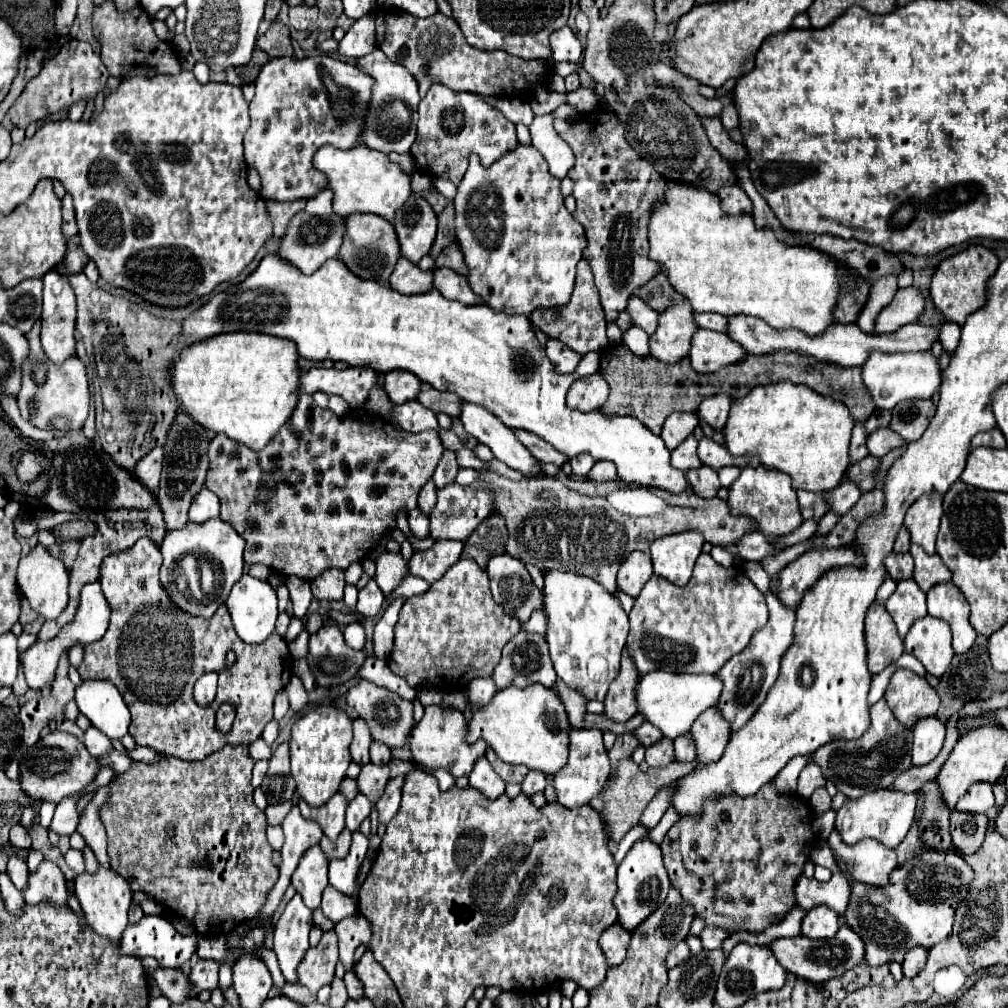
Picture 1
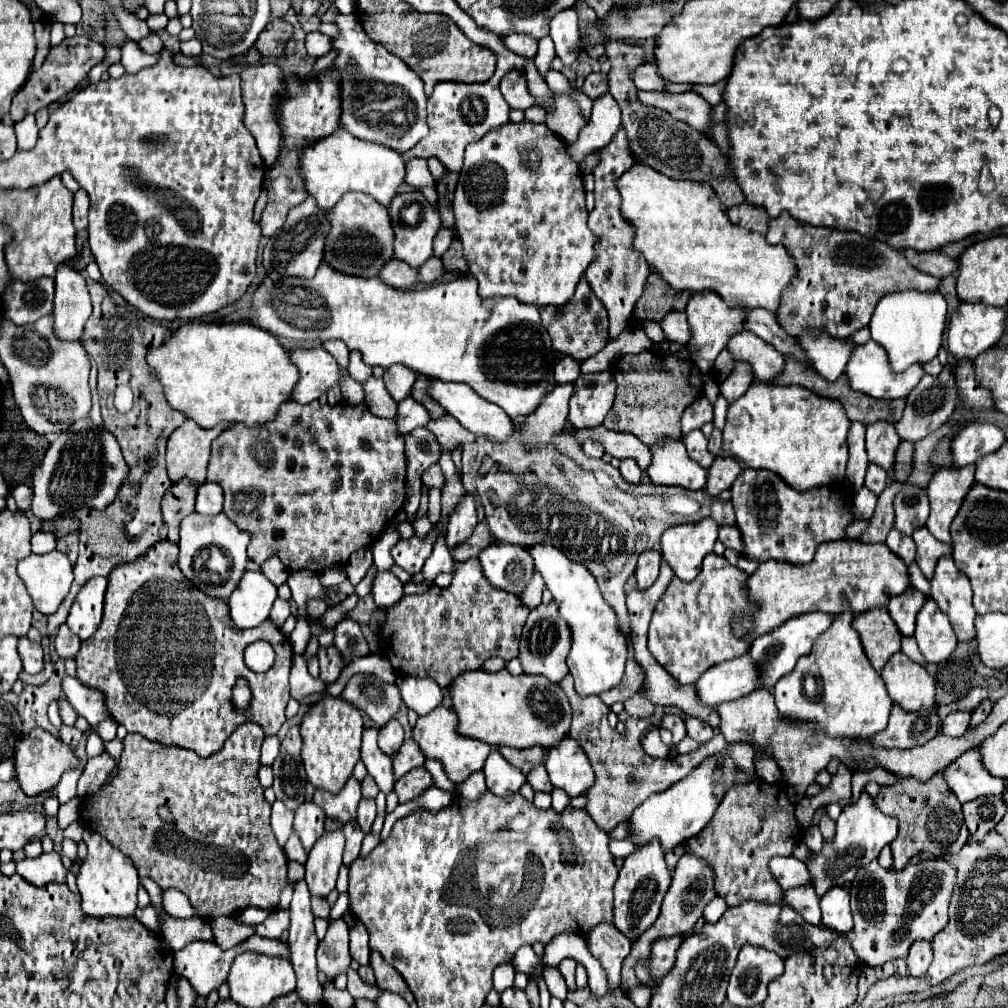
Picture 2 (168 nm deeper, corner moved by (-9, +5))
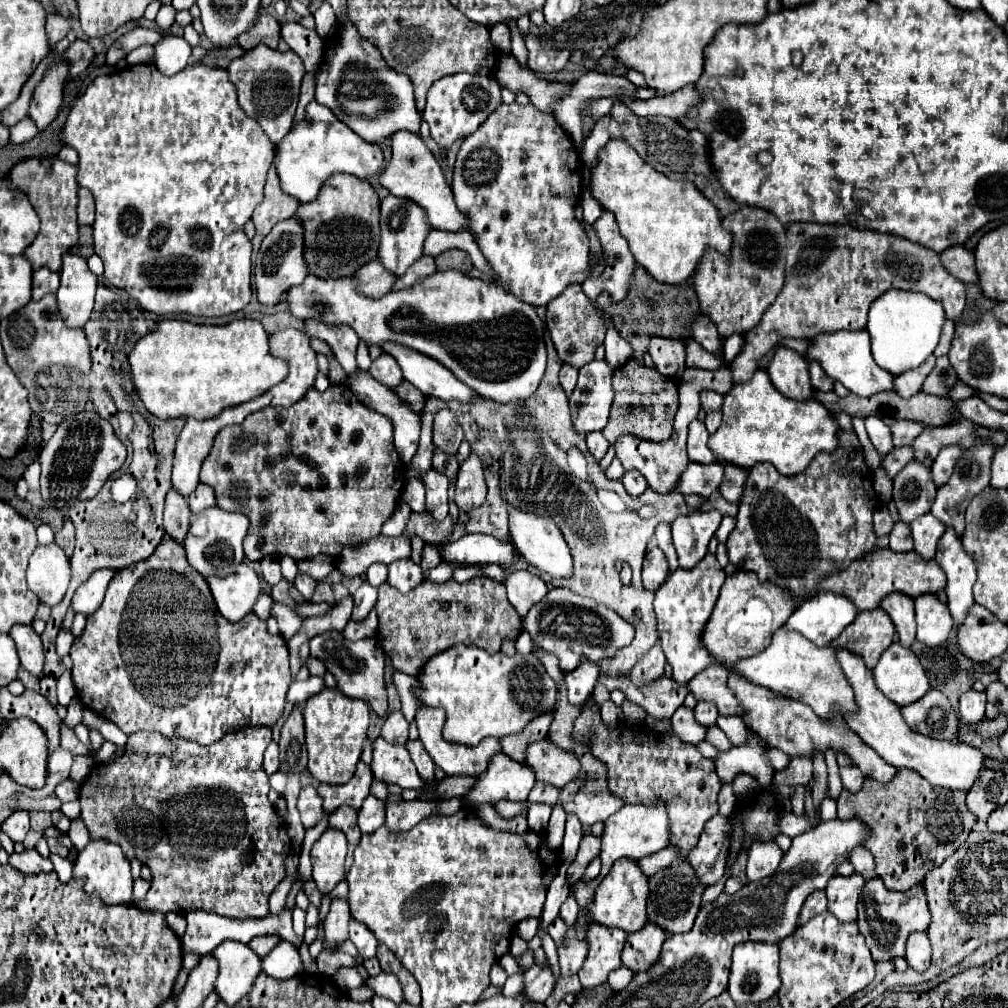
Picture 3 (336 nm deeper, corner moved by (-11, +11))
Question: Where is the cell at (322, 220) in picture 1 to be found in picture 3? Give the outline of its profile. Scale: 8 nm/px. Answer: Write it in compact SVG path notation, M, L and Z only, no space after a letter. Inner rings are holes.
M291 218L291 220L283 220L281 224L275 224L273 230L263 238L263 244L255 260L255 288L257 288L259 302L269 306L275 304L283 292L287 292L291 286L301 284L309 274L305 272L303 232L305 230L301 228L301 220Z

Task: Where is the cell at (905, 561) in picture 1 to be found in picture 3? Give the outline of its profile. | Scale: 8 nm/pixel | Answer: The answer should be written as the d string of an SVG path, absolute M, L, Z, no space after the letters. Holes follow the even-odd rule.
M897 522L891 530L891 544L889 548L893 552L911 552L913 550L913 538L909 532L909 526L905 522Z

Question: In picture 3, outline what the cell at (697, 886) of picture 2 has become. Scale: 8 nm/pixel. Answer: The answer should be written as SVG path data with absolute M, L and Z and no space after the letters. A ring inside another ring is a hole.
M713 816L697 842L697 848L687 854L687 862L691 864L693 872L701 880L703 888L717 884L725 876L725 862L727 862L727 840L729 824L723 816Z

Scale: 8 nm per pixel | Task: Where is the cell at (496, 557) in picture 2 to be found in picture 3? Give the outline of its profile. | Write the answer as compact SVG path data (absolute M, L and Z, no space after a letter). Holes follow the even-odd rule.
M465 534L447 542L441 548L441 556L445 560L455 560L461 564L513 564L521 554L513 548L513 544L499 540L489 534Z

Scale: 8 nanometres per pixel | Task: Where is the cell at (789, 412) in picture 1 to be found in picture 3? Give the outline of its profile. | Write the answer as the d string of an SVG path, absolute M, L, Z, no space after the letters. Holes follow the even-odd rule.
M757 370L751 380L733 384L725 394L723 422L709 438L709 448L719 460L751 468L757 462L769 462L785 476L801 474L819 452L839 448L839 422L813 398L803 402L777 392L765 370Z

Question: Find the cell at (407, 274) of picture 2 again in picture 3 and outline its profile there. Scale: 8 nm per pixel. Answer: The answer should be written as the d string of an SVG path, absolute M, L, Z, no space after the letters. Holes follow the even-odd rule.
M379 260L365 264L365 268L359 268L355 276L359 278L361 292L371 298L381 298L383 294L393 290L393 284L397 280L397 276L393 276L393 272L389 272Z

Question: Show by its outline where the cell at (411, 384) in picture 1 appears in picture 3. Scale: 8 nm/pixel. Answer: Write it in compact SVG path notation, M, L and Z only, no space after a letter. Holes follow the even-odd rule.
M381 354L369 368L369 374L373 374L375 380L379 380L381 384L389 386L389 388L397 388L397 384L401 384L403 376L401 376L401 368L397 368L397 362L391 356Z

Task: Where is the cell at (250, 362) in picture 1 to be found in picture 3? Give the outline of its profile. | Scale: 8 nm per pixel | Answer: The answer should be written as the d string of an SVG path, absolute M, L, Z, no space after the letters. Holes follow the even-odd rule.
M161 320L155 332L149 332L139 340L139 344L129 354L131 374L139 398L145 408L159 418L195 418L209 420L219 416L225 408L245 404L263 396L273 384L279 384L289 374L285 360L277 360L269 352L269 334L259 320L233 320L223 326L213 324L193 324L187 320Z

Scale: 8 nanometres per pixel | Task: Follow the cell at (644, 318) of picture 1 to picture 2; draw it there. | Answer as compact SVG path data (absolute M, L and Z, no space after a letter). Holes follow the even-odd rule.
M671 312L671 314L667 314L667 318L663 318L661 328L675 342L687 344L691 340L691 328L689 328L685 312Z

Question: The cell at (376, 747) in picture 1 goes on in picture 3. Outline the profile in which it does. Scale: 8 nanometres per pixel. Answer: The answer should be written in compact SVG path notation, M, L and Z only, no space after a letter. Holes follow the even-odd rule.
M391 712L383 724L381 736L391 744L405 744L409 732L409 722L401 712Z

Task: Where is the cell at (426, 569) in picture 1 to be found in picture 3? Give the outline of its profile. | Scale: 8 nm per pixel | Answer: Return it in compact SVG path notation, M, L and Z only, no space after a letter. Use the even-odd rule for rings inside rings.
M471 452L469 458L459 466L455 504L459 510L469 512L473 508L479 508L485 496L487 496L487 486L483 478L483 468L479 458Z

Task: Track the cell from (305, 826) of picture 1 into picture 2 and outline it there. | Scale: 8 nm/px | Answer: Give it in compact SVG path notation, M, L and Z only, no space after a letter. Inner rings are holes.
M303 802L297 810L295 810L295 822L293 822L293 830L299 834L303 848L309 852L313 848L313 844L319 840L319 836L323 836L325 828L325 814L319 806L315 806L313 802Z

